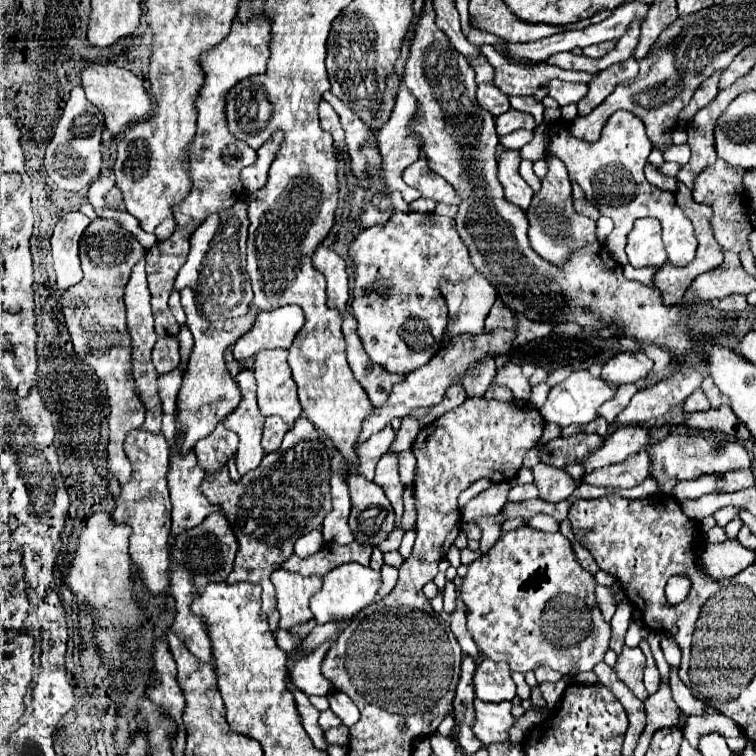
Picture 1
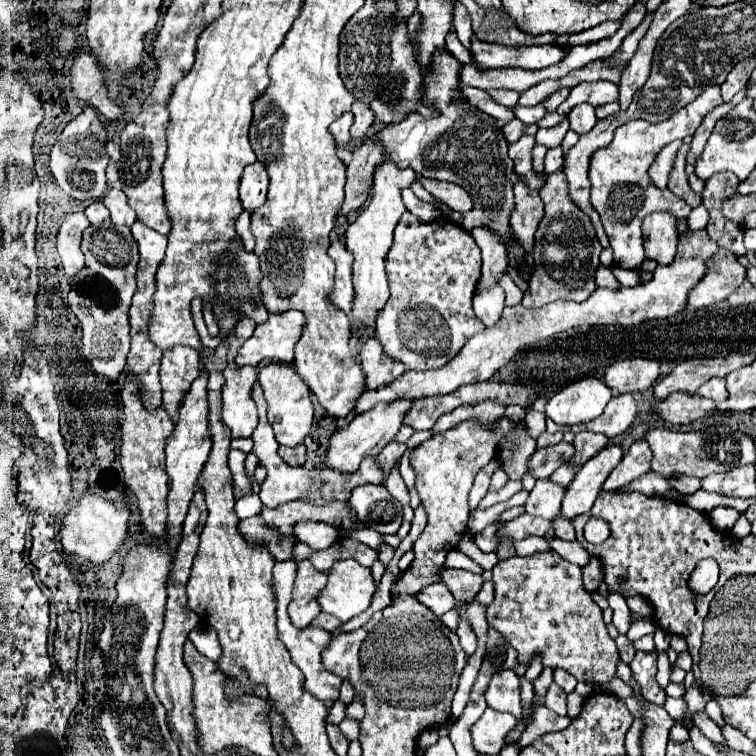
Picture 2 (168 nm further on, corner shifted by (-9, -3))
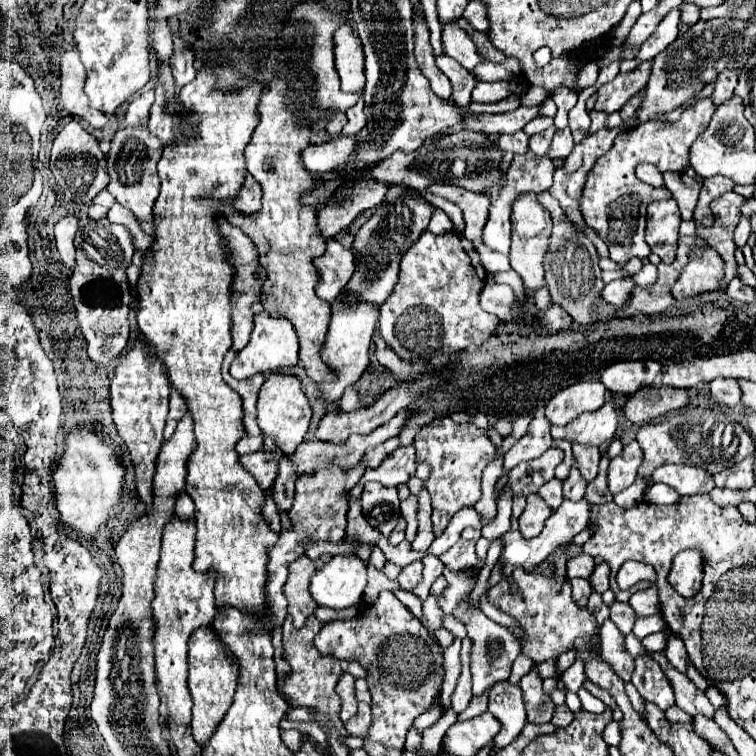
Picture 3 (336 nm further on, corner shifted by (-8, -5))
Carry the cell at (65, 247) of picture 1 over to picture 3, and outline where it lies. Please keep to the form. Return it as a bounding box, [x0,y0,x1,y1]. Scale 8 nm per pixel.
[54,216,78,258]

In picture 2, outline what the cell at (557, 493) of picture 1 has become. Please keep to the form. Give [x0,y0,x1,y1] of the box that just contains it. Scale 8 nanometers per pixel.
[525,480,565,520]

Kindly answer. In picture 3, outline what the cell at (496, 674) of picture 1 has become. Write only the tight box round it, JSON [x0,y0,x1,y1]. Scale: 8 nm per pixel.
[488,680,526,748]

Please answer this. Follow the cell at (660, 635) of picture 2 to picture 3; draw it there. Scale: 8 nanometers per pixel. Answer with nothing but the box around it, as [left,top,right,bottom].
[665,705,693,723]

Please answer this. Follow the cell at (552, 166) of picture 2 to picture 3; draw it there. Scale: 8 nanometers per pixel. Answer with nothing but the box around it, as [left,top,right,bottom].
[548,128,574,160]

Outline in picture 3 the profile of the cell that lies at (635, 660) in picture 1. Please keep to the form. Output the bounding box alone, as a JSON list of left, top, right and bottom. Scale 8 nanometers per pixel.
[632,654,674,710]

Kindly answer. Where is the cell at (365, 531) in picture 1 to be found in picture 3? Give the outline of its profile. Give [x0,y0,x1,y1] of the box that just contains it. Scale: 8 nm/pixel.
[360,482,400,536]

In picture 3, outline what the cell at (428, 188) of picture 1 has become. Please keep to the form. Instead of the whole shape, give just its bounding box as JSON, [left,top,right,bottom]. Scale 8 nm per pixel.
[426,184,490,246]

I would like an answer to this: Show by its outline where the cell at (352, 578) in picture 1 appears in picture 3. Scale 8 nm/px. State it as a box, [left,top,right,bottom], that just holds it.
[310,554,366,610]

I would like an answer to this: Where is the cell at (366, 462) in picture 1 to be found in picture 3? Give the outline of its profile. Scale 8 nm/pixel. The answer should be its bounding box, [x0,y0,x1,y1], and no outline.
[222,350,264,436]

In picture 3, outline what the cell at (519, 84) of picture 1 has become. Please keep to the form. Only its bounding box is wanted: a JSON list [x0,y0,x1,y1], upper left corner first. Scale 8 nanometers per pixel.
[472,82,510,104]

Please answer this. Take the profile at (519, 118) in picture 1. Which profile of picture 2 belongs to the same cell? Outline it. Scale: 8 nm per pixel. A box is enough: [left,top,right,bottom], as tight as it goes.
[503,118,537,144]

